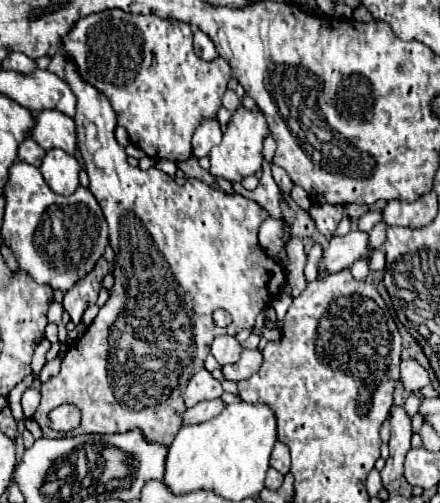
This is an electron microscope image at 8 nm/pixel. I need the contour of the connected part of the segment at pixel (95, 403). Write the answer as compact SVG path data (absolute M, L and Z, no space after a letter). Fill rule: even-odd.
M66 61L66 81L70 85L70 89L74 91L76 99L78 99L78 109L76 109L76 115L74 115L74 123L76 123L76 131L78 131L78 149L82 153L82 159L84 159L84 167L86 167L86 173L90 177L90 191L92 195L98 199L102 211L104 211L104 217L108 221L108 227L110 227L110 245L116 253L116 261L114 261L114 287L110 289L110 299L106 301L106 305L100 309L100 313L96 315L96 319L92 321L92 325L86 329L86 333L68 349L68 353L64 355L62 359L62 369L56 377L50 377L40 393L42 393L42 401L40 401L40 407L36 409L34 413L34 421L40 425L44 437L52 437L56 431L52 431L48 425L46 425L46 415L58 407L58 405L64 405L64 403L70 403L70 405L76 405L82 413L82 421L80 421L80 427L72 429L70 433L66 435L84 435L84 433L126 433L126 431L132 431L132 429L142 429L144 435L148 439L158 439L160 443L166 443L170 445L178 433L178 429L182 427L182 411L186 409L184 407L184 401L182 401L182 393L186 389L186 383L188 379L200 371L204 367L204 359L206 355L210 353L210 343L214 341L214 337L218 335L238 335L242 329L250 329L254 325L254 319L258 315L258 311L266 305L270 305L270 301L274 299L274 295L278 295L278 287L282 287L284 283L284 269L280 263L276 263L272 257L268 257L264 253L264 249L260 247L258 243L258 227L264 219L268 219L268 213L254 201L242 197L242 195L226 195L222 193L220 189L212 189L212 187L206 187L206 183L198 181L198 179L186 179L184 185L178 185L170 175L162 173L160 169L156 167L150 167L148 171L142 171L142 169L134 169L128 165L126 161L126 153L124 153L124 147L120 147L116 143L116 137L114 137L114 131L116 131L116 125L118 125L118 117L114 113L114 109L110 107L110 101L106 99L106 95L102 95L102 91L98 91L94 85L86 83L80 73L78 73L78 67L74 65L74 61ZM216 309L226 309L230 315L232 315L232 323L226 327L226 329L218 329L212 321L212 313Z

